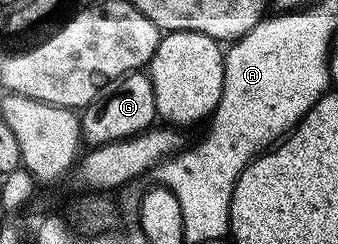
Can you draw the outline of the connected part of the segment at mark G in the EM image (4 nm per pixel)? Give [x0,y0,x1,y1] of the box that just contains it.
[81,70,158,146]

